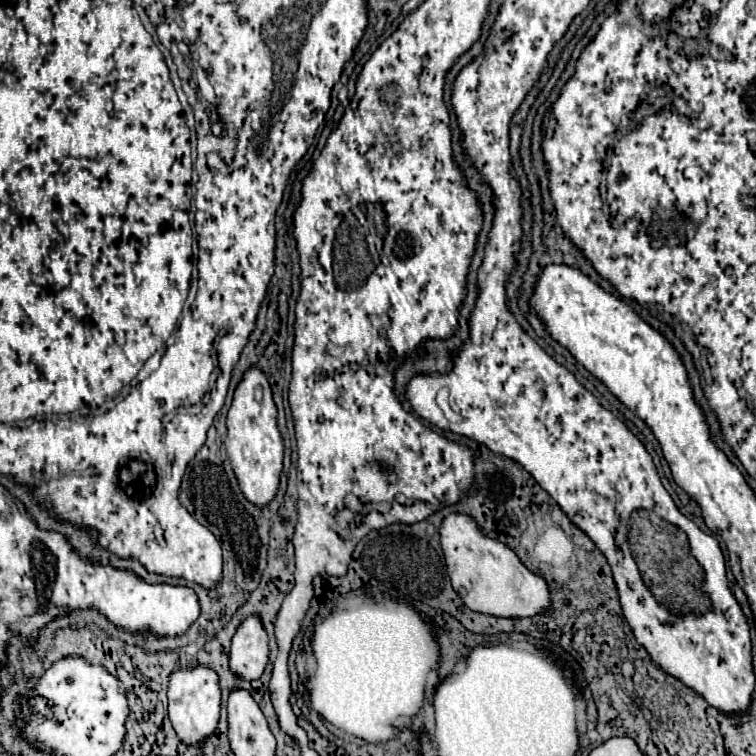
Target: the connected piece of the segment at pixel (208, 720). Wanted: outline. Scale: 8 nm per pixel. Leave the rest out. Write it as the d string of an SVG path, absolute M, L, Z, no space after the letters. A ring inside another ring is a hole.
M192 663L188 667L176 669L168 679L168 713L170 721L182 741L188 745L202 743L218 725L220 717L220 685L218 673L200 663Z

